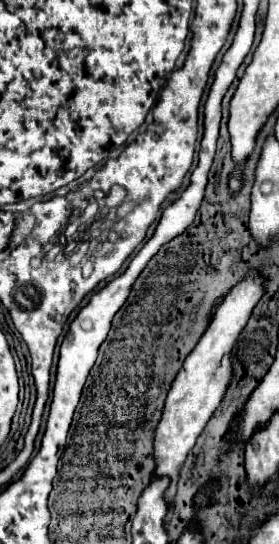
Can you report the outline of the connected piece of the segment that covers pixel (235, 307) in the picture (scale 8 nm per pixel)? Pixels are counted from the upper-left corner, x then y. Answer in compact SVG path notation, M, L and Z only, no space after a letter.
M251 272L241 284L237 284L221 302L217 308L207 332L195 346L195 350L187 356L181 372L175 376L171 390L165 400L165 408L161 414L161 420L155 428L155 442L153 442L153 458L155 458L155 476L169 478L169 488L165 490L165 502L169 506L169 512L165 516L165 526L169 518L173 516L175 508L175 492L179 482L179 470L189 454L189 450L195 446L195 440L203 432L207 420L213 416L215 408L219 406L219 400L223 398L223 392L227 390L227 380L231 380L231 348L235 340L239 338L239 332L247 324L251 316L251 308L259 302L263 296L263 278L255 272Z

